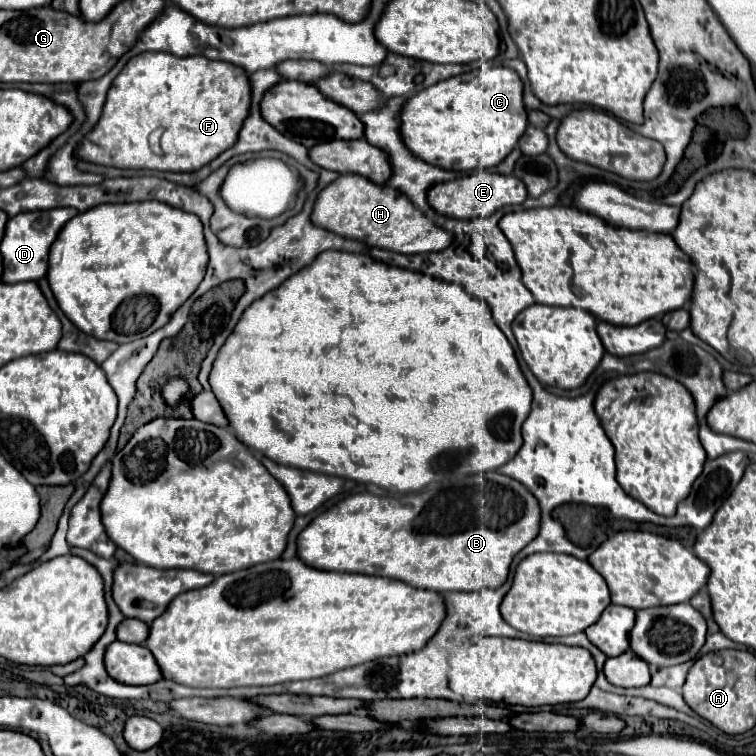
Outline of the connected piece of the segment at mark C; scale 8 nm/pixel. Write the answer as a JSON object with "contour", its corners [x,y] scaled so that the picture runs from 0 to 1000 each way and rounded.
{"contour":[[[667,86],[611,97],[606,102],[587,104],[585,110],[577,110],[542,128],[529,149],[529,160],[529,176],[534,181],[537,194],[563,216],[595,226],[651,224],[672,208],[672,202],[683,194],[688,179],[698,168],[698,149],[693,142],[693,110],[680,91]]]}

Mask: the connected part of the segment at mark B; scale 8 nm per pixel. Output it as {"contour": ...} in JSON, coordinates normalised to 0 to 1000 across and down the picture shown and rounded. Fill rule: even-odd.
{"contour":[[[656,623],[653,636],[646,636],[640,628],[619,628],[598,644],[577,647],[577,652],[563,647],[532,657],[500,657],[492,652],[463,655],[421,681],[394,708],[394,737],[410,750],[426,755],[503,761],[582,784],[632,782],[640,776],[656,779],[667,774],[680,734],[712,708],[714,687],[712,660],[706,660],[706,655],[688,636]]]}

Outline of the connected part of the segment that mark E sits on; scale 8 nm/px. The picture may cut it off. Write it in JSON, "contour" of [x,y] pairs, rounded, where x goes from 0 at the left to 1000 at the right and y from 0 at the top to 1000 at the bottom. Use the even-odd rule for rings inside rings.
{"contour":[[[653,226],[626,228],[616,234],[606,234],[590,242],[579,242],[566,253],[569,271],[593,287],[603,290],[630,290],[630,287],[646,287],[656,282],[667,271],[685,271],[693,269],[698,261],[696,245],[680,234],[680,231],[664,231]]]}

